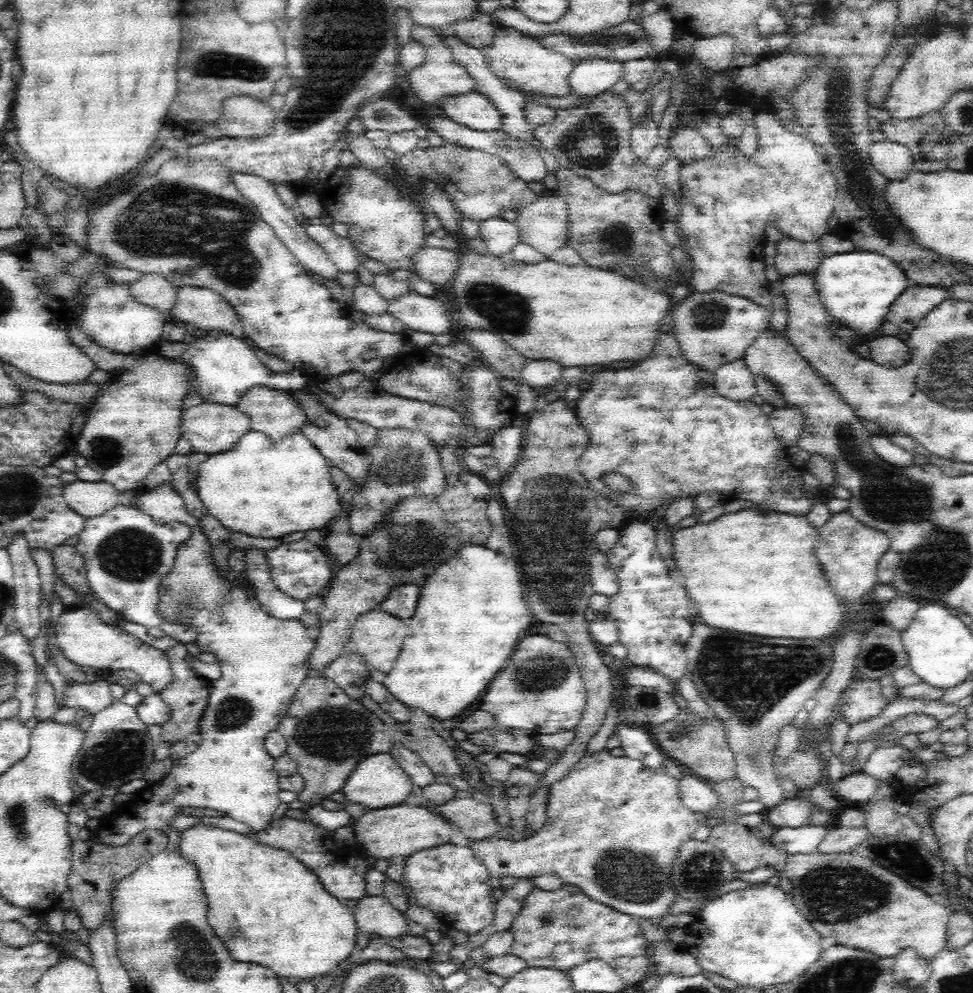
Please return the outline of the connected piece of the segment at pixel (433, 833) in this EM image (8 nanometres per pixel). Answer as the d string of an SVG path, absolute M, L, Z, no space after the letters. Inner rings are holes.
M406 804L385 807L384 809L367 810L358 819L351 820L350 825L355 832L357 845L364 849L364 856L372 858L392 859L394 856L410 856L411 854L435 846L450 843L453 825L444 817L432 813L424 807L406 806Z

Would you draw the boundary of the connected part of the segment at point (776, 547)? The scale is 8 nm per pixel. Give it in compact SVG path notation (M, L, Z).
M741 509L737 512L722 514L713 522L696 523L690 528L682 528L673 536L673 558L676 561L678 570L682 570L686 576L686 594L688 598L698 604L698 618L712 626L712 628L722 628L722 630L734 630L734 632L746 632L746 634L758 634L758 636L772 636L772 638L828 638L836 632L842 630L846 622L850 622L858 611L864 608L863 604L856 604L862 608L856 608L854 614L848 610L848 606L836 598L830 592L830 586L822 574L822 566L818 566L818 560L814 550L816 548L816 538L819 538L818 529L808 523L806 516L786 514L784 512L769 511L768 509Z

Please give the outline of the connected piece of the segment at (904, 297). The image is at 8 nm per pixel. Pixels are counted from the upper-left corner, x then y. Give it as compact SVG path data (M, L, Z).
M932 285L908 287L890 306L889 319L897 323L908 320L917 324L940 302L948 298L946 287Z

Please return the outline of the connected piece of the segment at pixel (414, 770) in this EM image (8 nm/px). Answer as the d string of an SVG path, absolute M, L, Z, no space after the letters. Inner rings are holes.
M404 743L394 745L389 753L396 759L396 762L404 769L404 772L411 778L413 786L424 788L429 784L434 784L436 774L430 770L430 767L418 757L412 749L404 747Z

